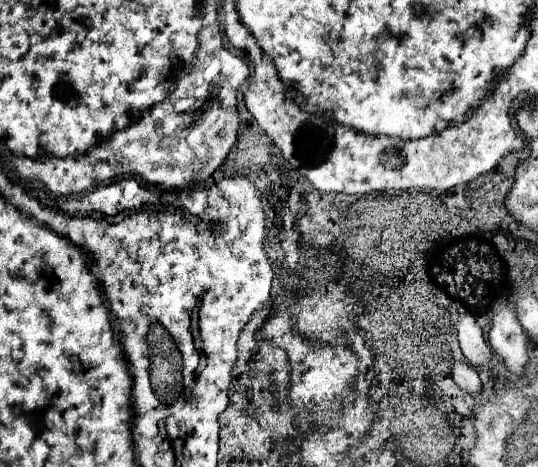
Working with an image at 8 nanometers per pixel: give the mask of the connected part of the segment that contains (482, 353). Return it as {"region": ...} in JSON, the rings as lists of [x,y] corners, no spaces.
{"region":[[[473,315],[461,317],[457,321],[455,329],[457,329],[461,351],[463,351],[465,359],[469,361],[469,365],[481,367],[481,365],[485,365],[485,363],[491,361],[491,347],[485,343],[483,331],[477,325],[477,321],[475,321]]]}

